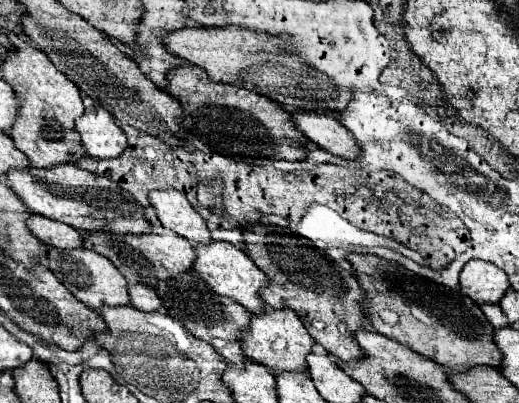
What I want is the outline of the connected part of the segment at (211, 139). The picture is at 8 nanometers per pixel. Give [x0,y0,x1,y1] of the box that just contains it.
[161,64,305,166]

